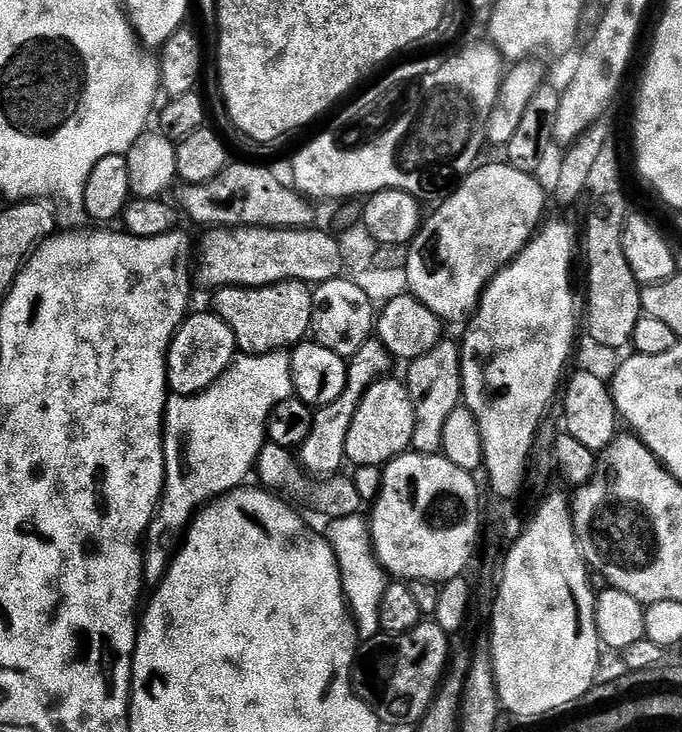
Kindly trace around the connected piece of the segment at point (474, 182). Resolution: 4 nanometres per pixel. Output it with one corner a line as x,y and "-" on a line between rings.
507,162
483,164
473,168
439,201
436,213
421,223
416,236
407,245
408,292
444,322
471,317
489,281
524,249
542,224
544,188
536,181
537,177

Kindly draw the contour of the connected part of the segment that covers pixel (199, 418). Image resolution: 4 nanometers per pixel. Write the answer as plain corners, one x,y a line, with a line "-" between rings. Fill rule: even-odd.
287,351
261,356
237,355
231,366
205,392
197,392
194,396
169,395
164,408
164,494
142,544
145,585
155,586
163,580
178,547
178,540
172,536
179,537
205,504
233,492
247,481
244,479
248,475
253,475
256,459
266,443
264,427
270,410
274,410
278,402
286,402
293,396
292,357

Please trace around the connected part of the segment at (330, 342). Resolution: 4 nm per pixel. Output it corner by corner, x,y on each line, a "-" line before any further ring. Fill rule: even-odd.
344,279
327,280
325,284
315,285
310,336
315,343
326,346
326,350
334,350
334,354
351,358
367,340
373,339
377,313
374,303
359,289
355,279

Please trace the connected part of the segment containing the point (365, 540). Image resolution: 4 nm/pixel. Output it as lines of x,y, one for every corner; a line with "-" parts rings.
359,514
328,520
326,526
328,526
326,539
336,555
336,564
340,568
344,587
344,599
348,601
359,639
364,642
375,641
376,637
381,635
378,606
382,606
382,594
386,594
390,577
380,564
379,558
376,557
369,521

